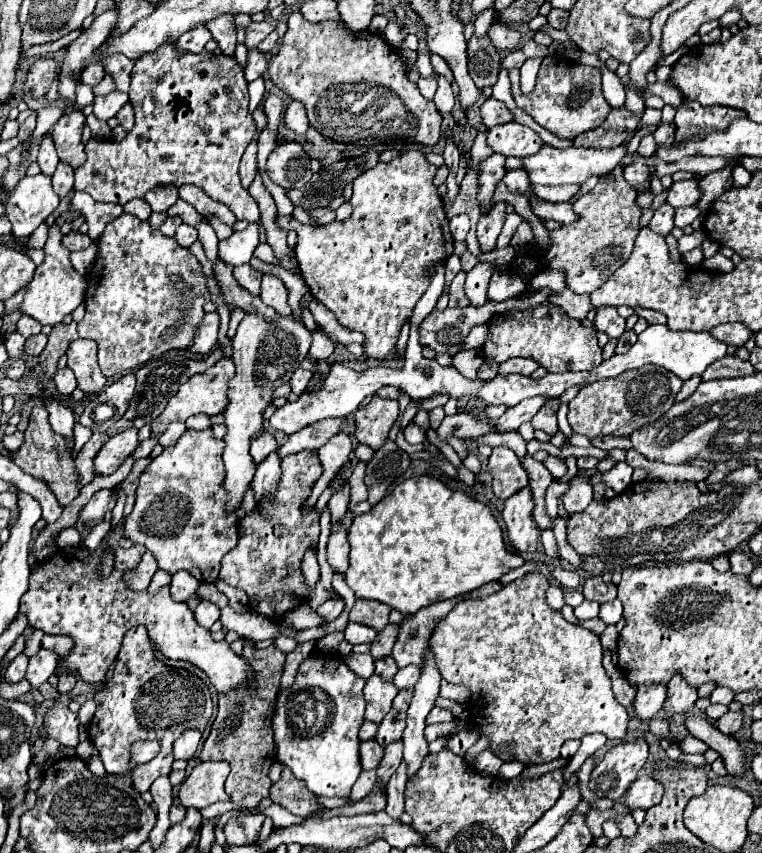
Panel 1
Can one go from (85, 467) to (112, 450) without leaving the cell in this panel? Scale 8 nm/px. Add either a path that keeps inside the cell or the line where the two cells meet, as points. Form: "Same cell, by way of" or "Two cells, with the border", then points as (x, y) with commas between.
Two cells, with the border (97, 475), (94, 470), (94, 460), (102, 446), (110, 438)

